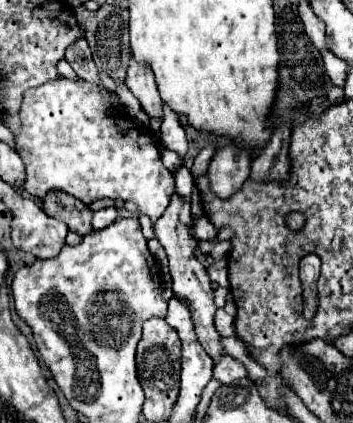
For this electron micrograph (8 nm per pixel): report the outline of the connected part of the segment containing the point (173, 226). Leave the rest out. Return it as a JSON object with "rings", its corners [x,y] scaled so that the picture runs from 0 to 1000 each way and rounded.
{"rings":[[[499,454],[487,463],[482,487],[470,492],[470,501],[459,506],[459,515],[442,525],[436,548],[442,563],[453,567],[453,577],[465,582],[470,600],[476,600],[476,619],[482,619],[482,652],[487,652],[487,686],[504,704],[527,704],[544,723],[544,757],[555,766],[555,794],[567,804],[567,813],[578,818],[578,827],[595,837],[595,846],[606,856],[618,856],[640,832],[623,813],[623,790],[606,775],[606,742],[612,742],[612,719],[606,719],[606,686],[595,676],[595,657],[584,634],[567,624],[567,615],[555,610],[555,586],[561,586],[561,567],[550,563],[550,553],[538,548],[544,534],[544,511],[538,511],[538,473],[533,468],[510,468]]]}

